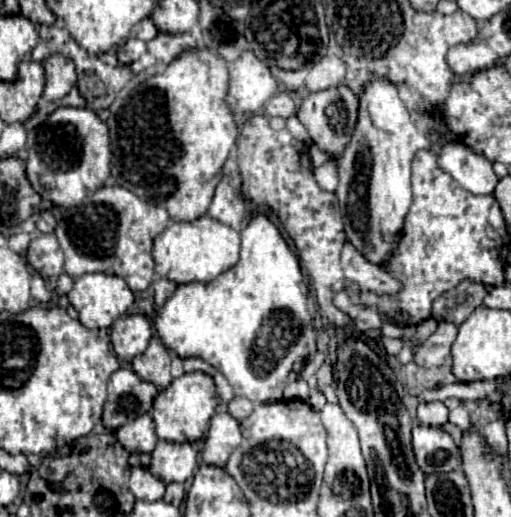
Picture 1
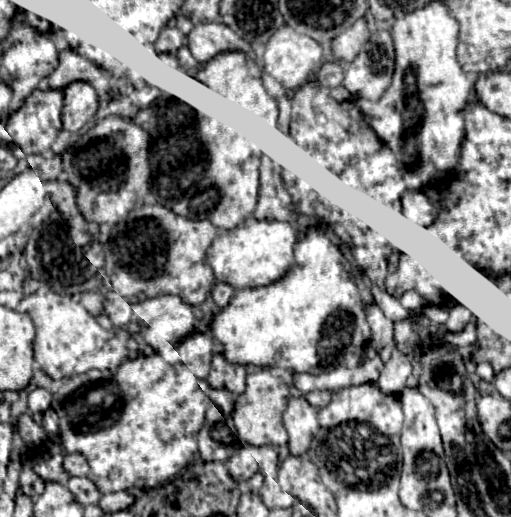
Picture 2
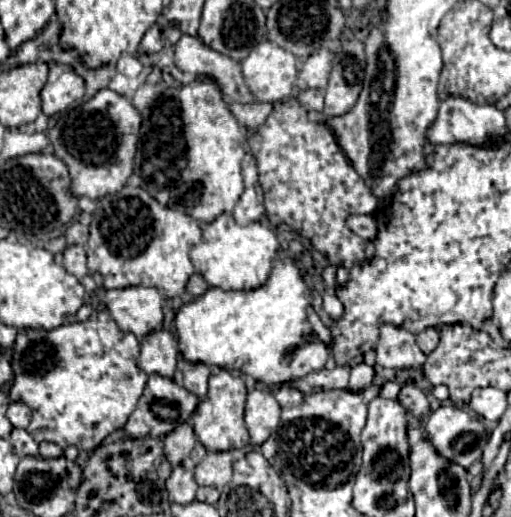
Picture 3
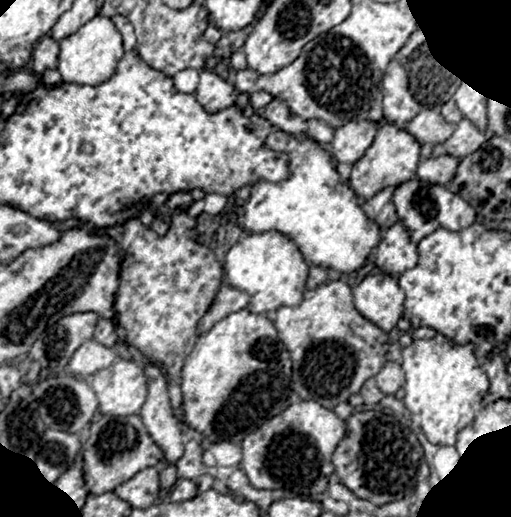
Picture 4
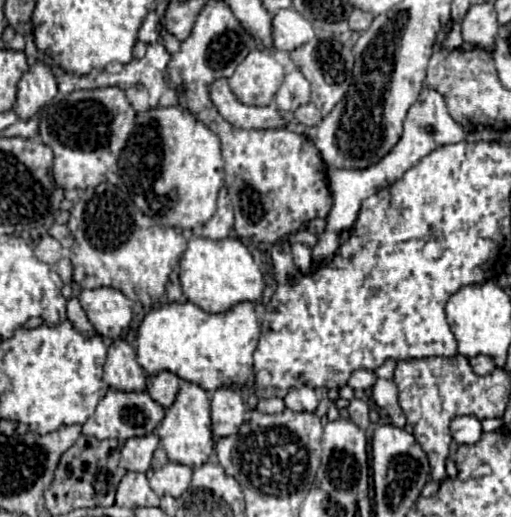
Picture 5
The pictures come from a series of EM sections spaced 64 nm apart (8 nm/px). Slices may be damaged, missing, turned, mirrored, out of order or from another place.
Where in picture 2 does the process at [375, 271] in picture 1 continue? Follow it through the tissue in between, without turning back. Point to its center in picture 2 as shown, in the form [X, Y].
[419, 215]

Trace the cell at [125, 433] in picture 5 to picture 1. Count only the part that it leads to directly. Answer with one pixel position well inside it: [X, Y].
[129, 397]

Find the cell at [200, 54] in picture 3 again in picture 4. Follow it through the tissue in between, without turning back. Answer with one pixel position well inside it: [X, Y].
[162, 424]

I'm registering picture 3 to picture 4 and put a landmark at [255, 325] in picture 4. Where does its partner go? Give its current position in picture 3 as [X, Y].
[211, 209]

